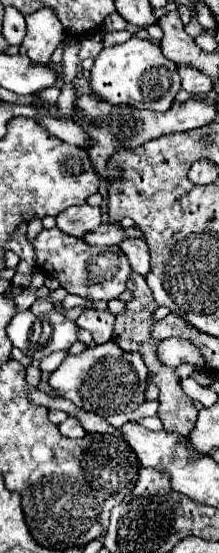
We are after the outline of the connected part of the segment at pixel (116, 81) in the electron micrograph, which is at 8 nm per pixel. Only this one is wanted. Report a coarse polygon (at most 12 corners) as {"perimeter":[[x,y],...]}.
{"perimeter":[[159,45],[105,47],[91,89],[113,105],[165,111],[181,79]]}

